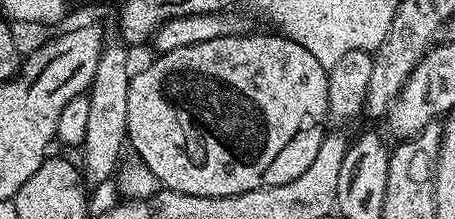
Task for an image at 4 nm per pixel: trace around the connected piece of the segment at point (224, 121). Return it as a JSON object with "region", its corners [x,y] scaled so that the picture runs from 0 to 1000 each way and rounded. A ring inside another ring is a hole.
{"region":[[[552,146],[538,169],[495,169],[466,178],[457,196],[431,196],[422,215],[387,215],[387,233],[345,247],[323,315],[292,338],[281,397],[281,598],[277,639],[284,676],[297,680],[301,731],[314,735],[334,799],[343,799],[349,849],[396,872],[404,890],[440,890],[442,900],[499,900],[527,890],[536,872],[563,872],[607,854],[624,836],[642,836],[668,781],[677,781],[677,744],[695,726],[695,689],[703,689],[703,653],[721,603],[716,553],[725,534],[721,470],[723,329],[686,251],[686,233],[668,233],[659,196],[629,164],[602,151]]]}

